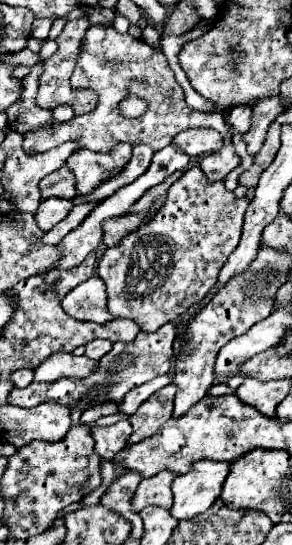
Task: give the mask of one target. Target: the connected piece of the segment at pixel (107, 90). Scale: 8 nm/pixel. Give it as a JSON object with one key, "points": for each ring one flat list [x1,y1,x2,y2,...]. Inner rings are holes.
{"points":[[92,25,82,39,80,57,70,77,70,85,76,89,90,87,92,91,96,91,98,93,96,109,86,115,74,117,66,123,54,121,50,127,40,127,40,129,34,129,32,133,30,131,24,133,24,143,22,143,24,149,36,149,40,153,40,151,54,149,66,141,74,141,80,147,92,149,92,151,108,151,118,141,128,141,130,145,148,143,154,151,158,151,170,145,172,137,184,129,210,127,222,135,224,145,220,151,204,156,201,160,200,168,206,177,210,181,222,181,240,163,240,157,236,155,230,139,230,131,226,129,224,115,190,109,184,101,184,91,174,81,174,71,170,69,164,53,148,45,144,39,136,39,130,33,126,35,118,33,112,25],[128,92,138,93,148,101,148,111,136,119,124,119,118,113,118,103]]}

